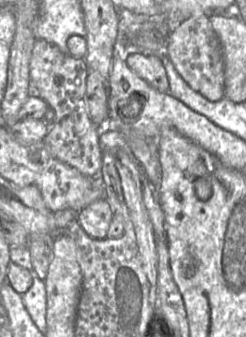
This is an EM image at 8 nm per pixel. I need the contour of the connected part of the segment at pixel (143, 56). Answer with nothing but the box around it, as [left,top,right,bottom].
[124,52,169,93]

